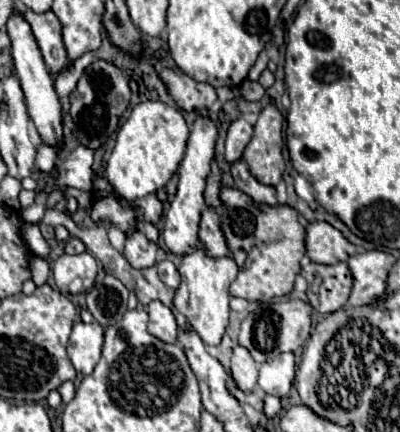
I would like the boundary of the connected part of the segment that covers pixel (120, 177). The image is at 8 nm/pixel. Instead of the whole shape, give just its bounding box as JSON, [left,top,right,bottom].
[107,102,189,200]

